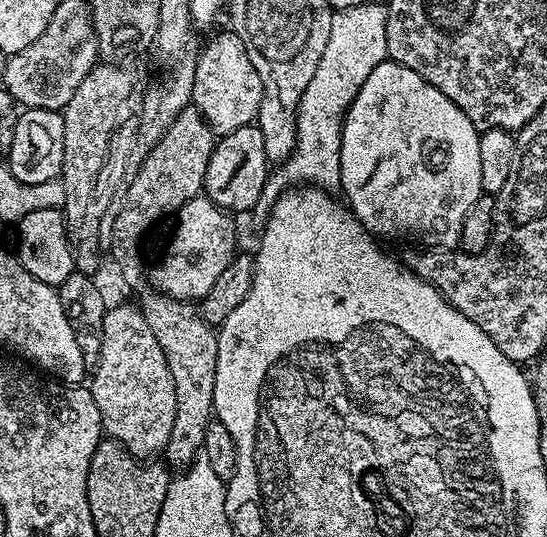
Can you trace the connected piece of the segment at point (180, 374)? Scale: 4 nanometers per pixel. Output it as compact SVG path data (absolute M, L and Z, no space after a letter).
M187 105L185 109L177 110L175 120L169 125L169 129L165 129L165 133L161 137L161 141L157 141L157 145L151 150L145 157L145 161L139 166L139 172L133 177L133 181L126 184L125 190L121 195L121 206L119 212L115 215L115 228L111 230L109 236L109 242L111 242L111 251L115 254L115 259L119 262L119 271L123 274L123 279L132 287L133 290L139 291L139 300L137 300L137 306L142 311L145 317L146 323L149 325L149 329L153 329L153 337L157 337L157 345L161 345L161 353L165 353L165 365L169 365L169 377L173 377L173 393L177 396L177 414L173 417L173 430L169 432L169 441L165 448L165 463L168 468L171 469L186 469L192 462L198 457L199 453L202 452L203 442L205 441L205 425L209 425L209 421L213 417L215 410L215 402L213 401L213 385L215 384L215 374L217 373L217 341L219 336L216 328L212 324L207 323L203 319L203 312L194 302L184 301L181 299L174 299L169 297L165 293L155 290L154 287L150 286L148 280L145 278L145 267L143 271L143 259L139 256L139 246L143 243L143 238L147 235L147 230L158 221L162 215L167 217L174 216L175 212L181 209L181 205L185 205L185 201L189 201L195 195L200 194L203 189L203 182L205 181L205 169L209 165L209 157L213 153L215 144L217 142L217 136L208 123L203 120L203 114L200 113L193 105Z

